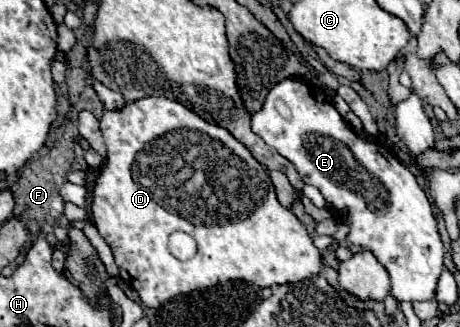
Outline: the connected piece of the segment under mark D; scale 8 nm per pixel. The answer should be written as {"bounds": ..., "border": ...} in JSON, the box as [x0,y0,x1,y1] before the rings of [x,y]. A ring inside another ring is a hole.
{"bounds":[93,96,321,308],"border":[[[149,96],[129,102],[121,110],[105,112],[101,118],[101,134],[107,160],[93,188],[93,224],[111,246],[115,264],[119,272],[123,272],[119,276],[139,292],[145,306],[157,308],[165,300],[205,290],[227,280],[243,280],[265,288],[307,280],[321,270],[319,250],[293,212],[279,204],[267,168],[225,128],[205,122],[173,98]],[[177,230],[187,232],[197,242],[197,256],[187,262],[179,262],[167,248],[169,234]]]}

